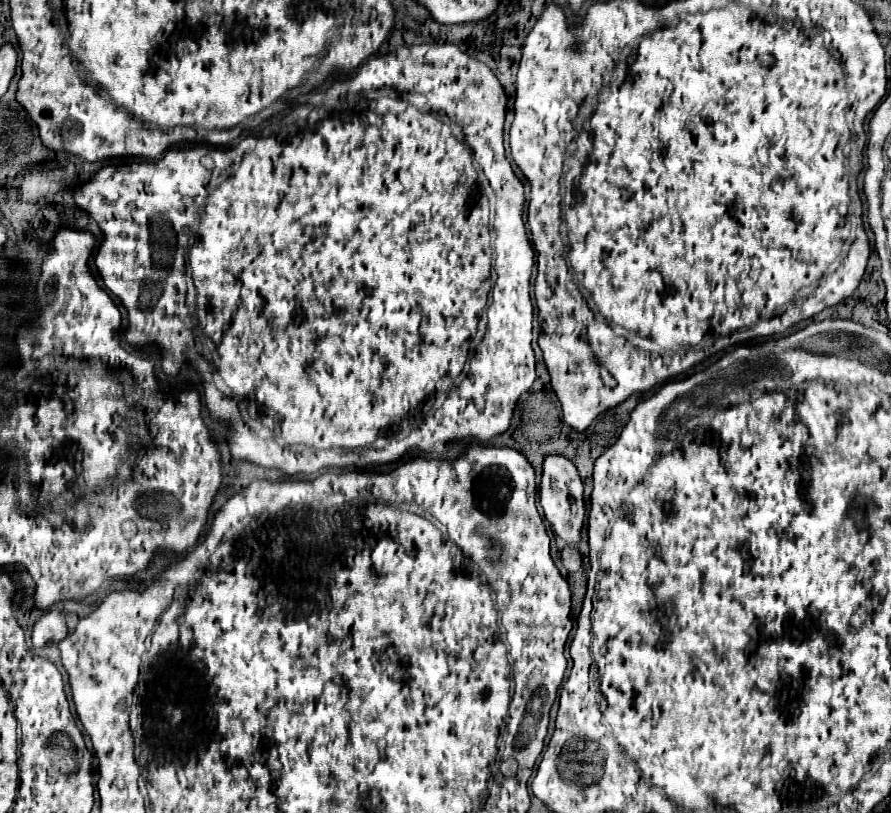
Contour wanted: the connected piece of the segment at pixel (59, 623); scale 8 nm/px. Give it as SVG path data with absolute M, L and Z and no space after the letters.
M54 605L48 613L44 613L32 631L34 647L44 647L48 643L60 643L68 635L66 613L58 605Z

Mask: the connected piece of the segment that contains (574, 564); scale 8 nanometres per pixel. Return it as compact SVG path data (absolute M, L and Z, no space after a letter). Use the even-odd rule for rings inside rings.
M564 547L560 551L560 557L562 557L562 565L566 567L568 573L574 573L574 571L578 571L582 567L582 555L580 555L580 551L576 547Z

